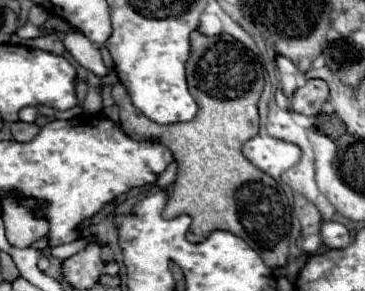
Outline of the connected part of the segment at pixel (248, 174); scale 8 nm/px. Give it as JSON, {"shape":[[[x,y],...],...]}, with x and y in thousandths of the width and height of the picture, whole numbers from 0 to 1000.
{"shape":[[[545,107],[523,113],[523,196],[512,210],[512,285],[529,340],[545,361],[545,388],[518,423],[474,423],[474,430],[436,430],[403,409],[392,388],[370,375],[359,354],[342,299],[332,285],[310,292],[310,340],[326,361],[332,388],[332,436],[348,464],[364,478],[430,478],[452,505],[468,512],[479,553],[485,553],[485,615],[474,670],[463,677],[447,746],[485,746],[512,732],[529,759],[512,801],[512,821],[523,835],[545,835],[567,821],[573,801],[611,787],[633,794],[638,808],[655,808],[699,863],[710,863],[715,890],[737,918],[775,918],[786,904],[792,869],[792,794],[797,794],[797,718],[781,684],[781,670],[764,670],[759,622],[742,615],[732,595],[710,588],[688,553],[677,553],[660,526],[660,505],[677,478],[699,471],[710,457],[710,388],[704,388],[704,347],[721,313],[721,230],[704,203],[704,189],[644,141],[633,120],[600,120],[600,127],[562,127]]]}

